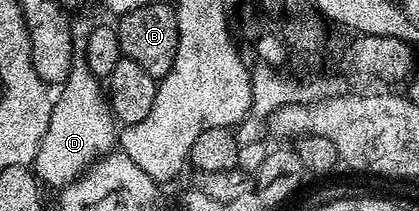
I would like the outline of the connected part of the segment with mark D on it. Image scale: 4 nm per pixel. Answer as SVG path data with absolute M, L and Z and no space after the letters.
M75 17L72 20L72 65L70 75L66 83L59 89L60 97L52 100L50 110L50 122L46 126L46 134L42 134L42 142L38 146L38 154L34 161L34 175L41 185L63 189L64 185L76 179L85 168L100 159L106 152L113 151L118 140L118 121L112 115L112 107L108 104L108 98L101 81L92 72L88 65L88 39L92 33L93 21L88 21L86 17Z

